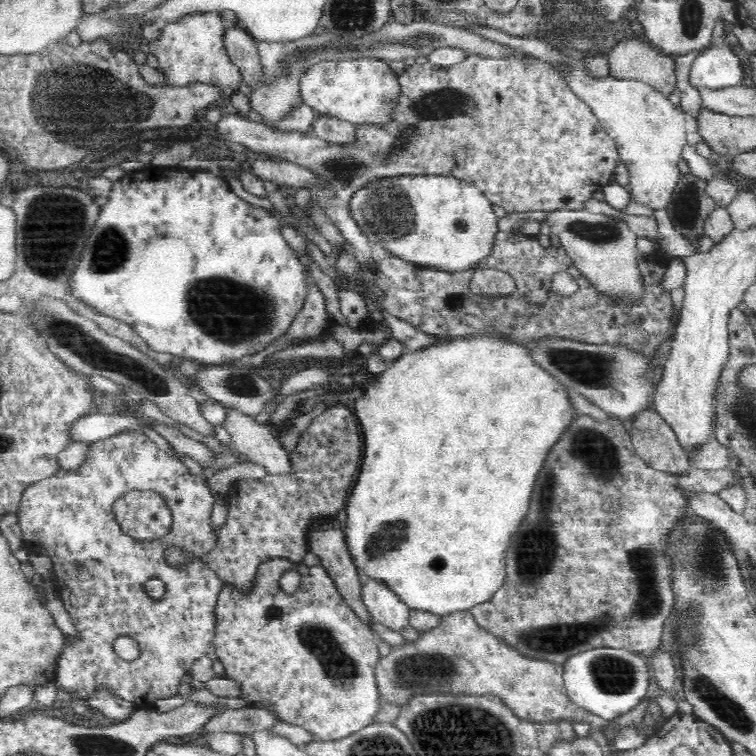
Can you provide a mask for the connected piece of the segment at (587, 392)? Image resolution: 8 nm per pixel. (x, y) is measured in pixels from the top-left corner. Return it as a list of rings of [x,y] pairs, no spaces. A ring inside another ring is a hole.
[[[540,336],[527,348],[536,356],[533,358],[535,365],[540,366],[548,376],[558,381],[564,389],[582,395],[609,416],[625,420],[650,408],[650,398],[654,392],[650,369],[645,360],[628,349],[588,345],[554,336]]]

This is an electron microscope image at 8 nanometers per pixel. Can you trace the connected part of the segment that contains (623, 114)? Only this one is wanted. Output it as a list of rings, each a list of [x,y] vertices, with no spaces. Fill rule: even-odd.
[[[575,61],[574,62],[574,68],[572,68],[572,72],[570,72],[570,77],[564,77],[564,75],[562,74],[563,78],[565,78],[565,80],[567,80],[567,82],[569,82],[570,87],[572,87],[572,89],[574,89],[574,91],[576,91],[576,94],[580,95],[580,98],[584,99],[584,102],[588,103],[588,105],[590,105],[590,107],[592,107],[592,110],[594,111],[594,114],[596,115],[596,117],[598,117],[598,119],[600,119],[600,123],[602,123],[602,126],[604,127],[604,130],[608,133],[608,135],[610,135],[610,137],[612,137],[615,140],[616,146],[617,146],[617,153],[619,154],[619,160],[620,162],[624,163],[624,166],[626,166],[626,168],[628,169],[628,182],[629,182],[629,189],[630,192],[632,193],[633,196],[633,202],[636,204],[642,204],[642,205],[646,205],[649,206],[650,208],[653,209],[665,209],[666,205],[670,202],[670,197],[672,196],[673,190],[675,189],[675,186],[678,184],[679,181],[679,166],[678,164],[678,159],[681,157],[683,148],[687,145],[687,133],[686,133],[686,116],[685,113],[681,110],[678,110],[677,108],[674,108],[670,103],[669,103],[669,99],[666,98],[665,96],[662,96],[662,94],[660,94],[659,92],[656,92],[651,86],[648,86],[647,84],[644,84],[642,82],[636,82],[636,81],[612,81],[612,79],[610,78],[606,78],[605,80],[602,81],[592,81],[592,79],[586,77],[586,74],[584,74],[584,71],[581,69],[581,61]]]

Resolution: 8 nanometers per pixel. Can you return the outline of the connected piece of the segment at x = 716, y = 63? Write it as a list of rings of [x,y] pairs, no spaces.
[[[727,44],[704,49],[695,58],[691,68],[690,84],[712,90],[744,86],[750,78],[738,51]]]

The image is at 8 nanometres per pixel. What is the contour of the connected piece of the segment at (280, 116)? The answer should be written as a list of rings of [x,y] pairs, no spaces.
[[[390,18],[378,30],[374,30],[373,33],[362,38],[344,37],[344,35],[324,30],[318,35],[310,35],[299,41],[282,42],[282,44],[257,41],[262,76],[260,76],[258,84],[250,90],[251,105],[254,112],[262,118],[261,122],[264,125],[280,124],[304,106],[300,90],[301,82],[307,76],[306,74],[318,64],[324,64],[324,62],[340,64],[340,62],[356,60],[406,62],[406,60],[427,57],[433,50],[439,48],[457,48],[470,53],[492,55],[492,57],[503,57],[516,51],[507,48],[507,46],[499,46],[499,44],[486,40],[476,33],[432,23],[425,19],[419,22],[403,23],[398,19]]]

